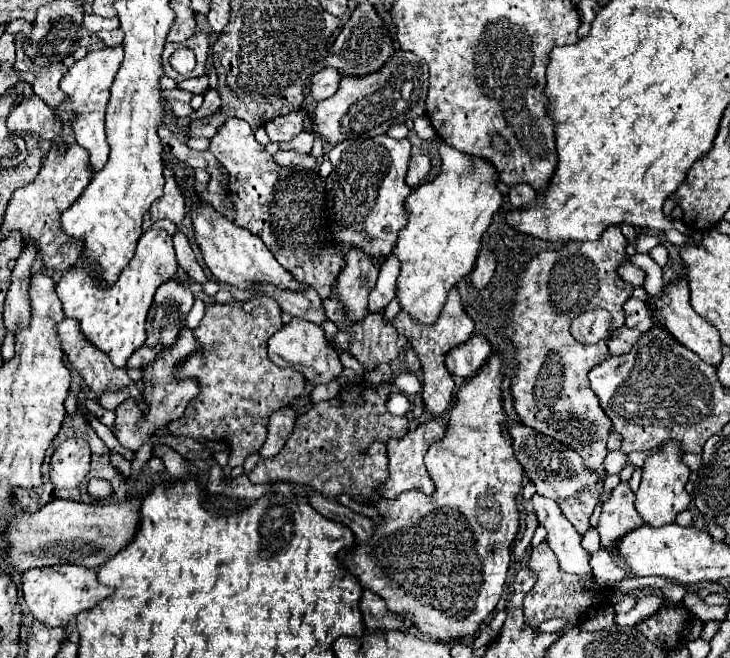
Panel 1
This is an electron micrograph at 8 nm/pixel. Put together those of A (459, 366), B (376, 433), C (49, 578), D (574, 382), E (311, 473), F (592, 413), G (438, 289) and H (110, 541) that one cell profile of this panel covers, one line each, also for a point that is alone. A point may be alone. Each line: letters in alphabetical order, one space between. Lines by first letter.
A
B E
C
D F
G
H

